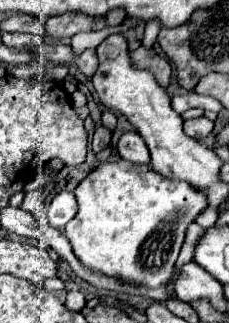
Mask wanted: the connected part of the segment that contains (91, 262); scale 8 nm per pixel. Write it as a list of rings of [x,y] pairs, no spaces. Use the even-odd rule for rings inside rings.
[[[124,159],[100,163],[100,167],[76,187],[74,195],[78,199],[78,213],[64,227],[64,235],[70,241],[78,261],[94,273],[116,277],[124,285],[146,289],[164,287],[168,283],[184,241],[184,231],[206,207],[202,193],[194,193],[194,189],[190,189],[184,181],[168,181],[154,173],[152,165],[134,165]]]

